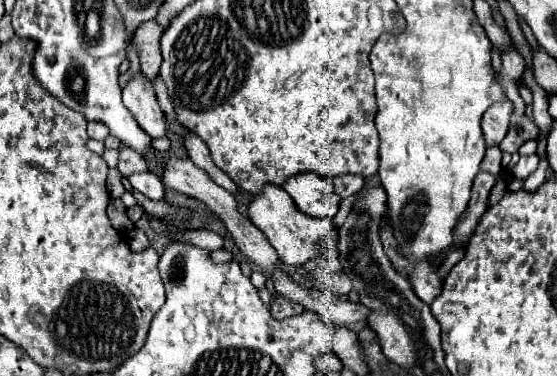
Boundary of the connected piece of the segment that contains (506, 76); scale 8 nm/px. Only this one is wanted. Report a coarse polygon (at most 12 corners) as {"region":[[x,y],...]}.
{"region":[[518,51],[502,53],[502,71],[496,77],[516,115],[526,109],[518,95],[516,79],[524,71],[524,59]]}

